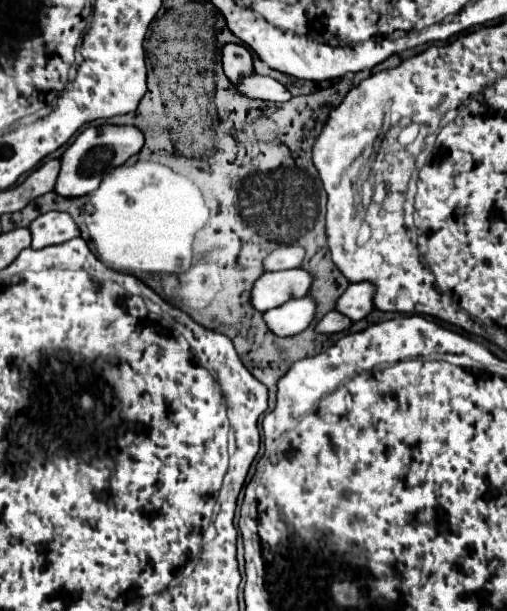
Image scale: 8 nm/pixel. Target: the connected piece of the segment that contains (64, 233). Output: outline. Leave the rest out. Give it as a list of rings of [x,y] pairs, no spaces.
[[[49,211],[39,215],[29,229],[33,235],[33,243],[31,243],[33,249],[41,249],[47,245],[81,237],[77,223],[71,219],[69,213],[63,213],[63,211]]]

